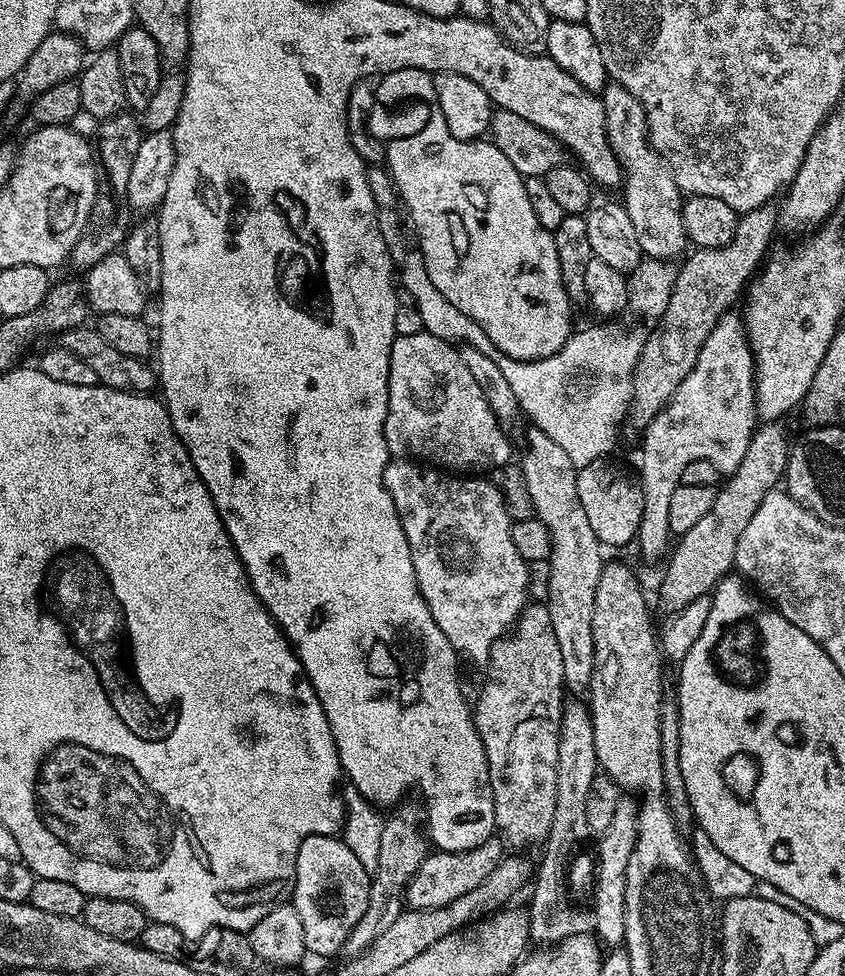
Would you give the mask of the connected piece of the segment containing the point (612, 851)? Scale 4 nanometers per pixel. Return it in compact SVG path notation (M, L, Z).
M622 798L618 804L618 810L614 810L614 822L610 822L608 829L599 837L600 857L596 860L596 916L594 912L594 932L605 945L608 943L608 946L620 946L624 942L626 866L630 863L630 854L634 854L637 811L638 804L635 799Z

